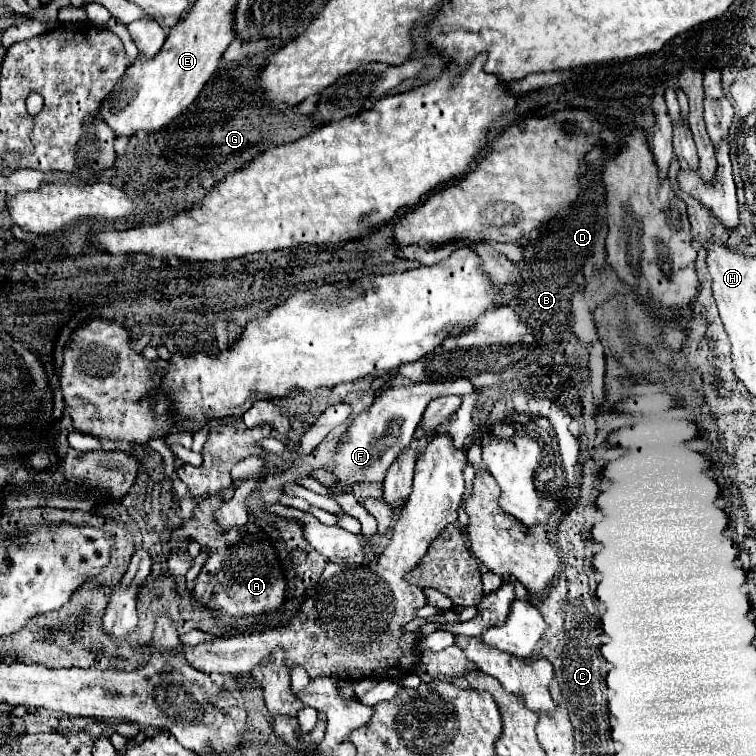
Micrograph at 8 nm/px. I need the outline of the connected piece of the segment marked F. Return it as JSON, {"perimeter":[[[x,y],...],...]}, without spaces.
{"perimeter":[[[456,379],[446,381],[446,385],[432,385],[432,383],[408,383],[408,385],[394,385],[388,389],[382,389],[374,403],[364,409],[348,427],[348,431],[342,435],[338,449],[330,461],[330,471],[336,477],[336,485],[328,487],[328,495],[334,497],[338,493],[350,493],[352,485],[356,483],[382,483],[388,467],[398,457],[398,453],[410,443],[418,423],[422,421],[422,413],[428,405],[428,401],[440,397],[440,395],[472,395],[476,389],[470,385],[468,379]]]}

